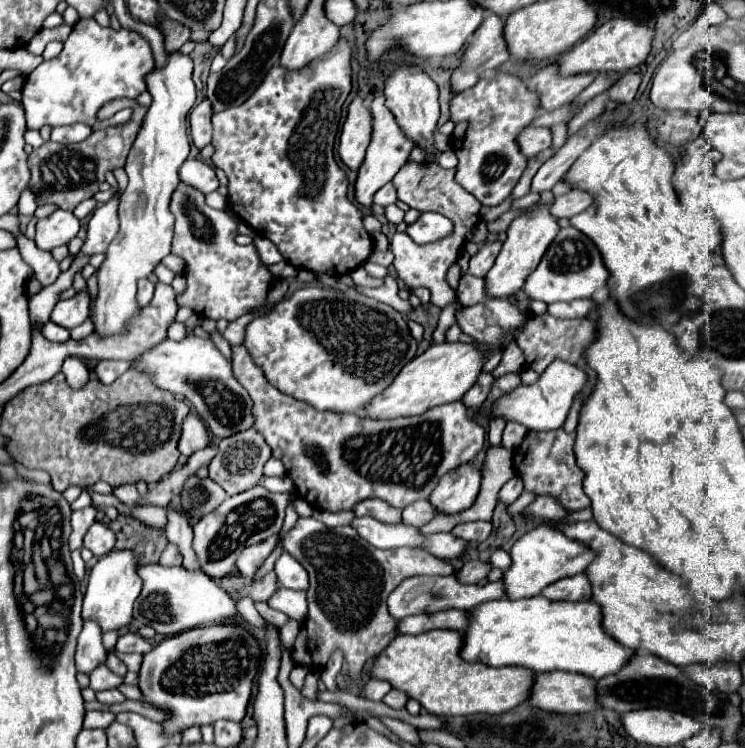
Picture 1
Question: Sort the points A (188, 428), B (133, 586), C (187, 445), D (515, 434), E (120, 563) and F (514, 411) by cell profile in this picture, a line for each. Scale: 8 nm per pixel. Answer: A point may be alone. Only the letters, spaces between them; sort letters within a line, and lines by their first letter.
A C
B E
D
F

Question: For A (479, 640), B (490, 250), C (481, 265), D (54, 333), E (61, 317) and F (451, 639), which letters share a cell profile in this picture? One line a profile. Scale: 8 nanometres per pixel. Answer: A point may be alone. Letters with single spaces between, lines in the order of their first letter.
A
B C
D
E
F

